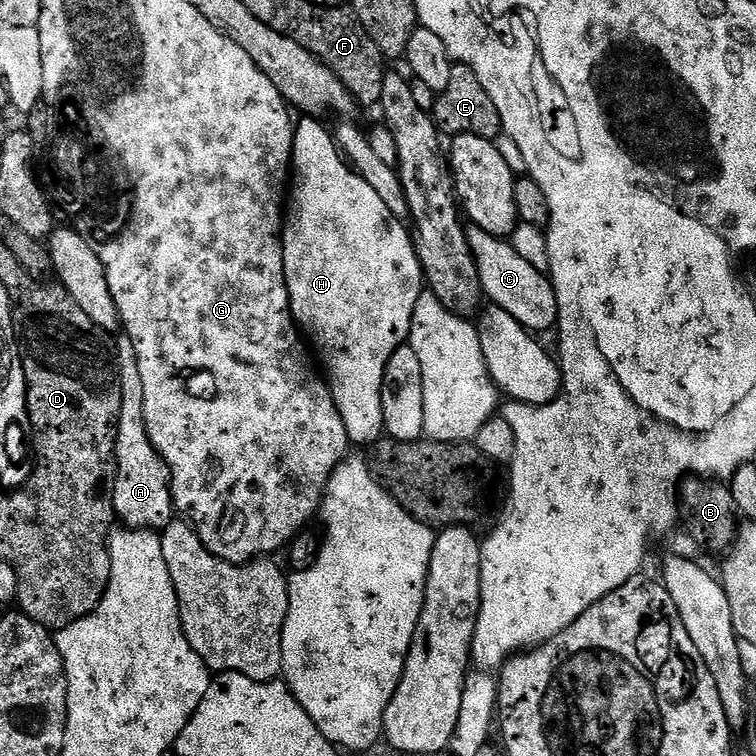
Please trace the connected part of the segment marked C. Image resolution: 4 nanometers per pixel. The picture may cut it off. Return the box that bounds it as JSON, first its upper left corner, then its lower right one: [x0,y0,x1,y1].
[468,226,558,334]

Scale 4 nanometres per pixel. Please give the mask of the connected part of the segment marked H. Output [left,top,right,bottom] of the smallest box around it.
[282,118,426,446]

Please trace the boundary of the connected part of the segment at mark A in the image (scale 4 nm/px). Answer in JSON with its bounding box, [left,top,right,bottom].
[114,334,174,530]

